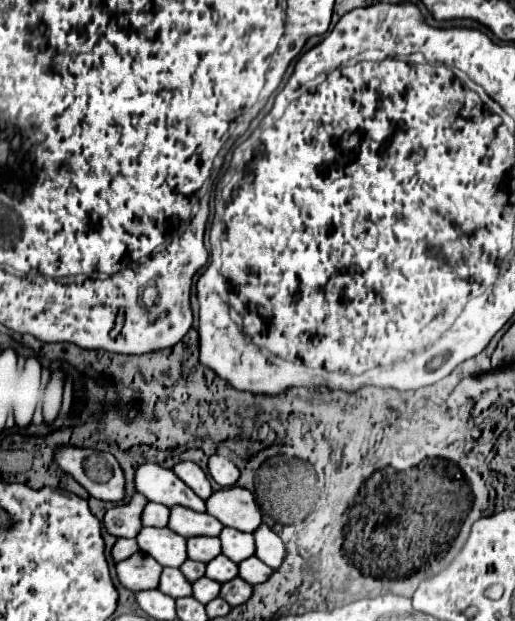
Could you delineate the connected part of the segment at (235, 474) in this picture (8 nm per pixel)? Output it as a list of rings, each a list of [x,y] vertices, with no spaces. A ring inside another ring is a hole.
[[[213,455],[209,459],[209,473],[221,487],[233,487],[239,479],[239,469],[227,457],[221,455]]]

